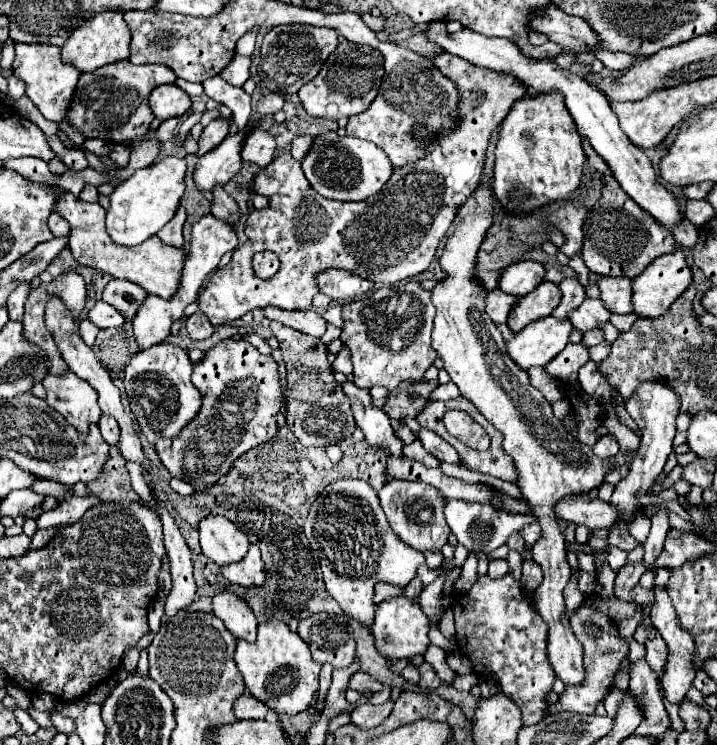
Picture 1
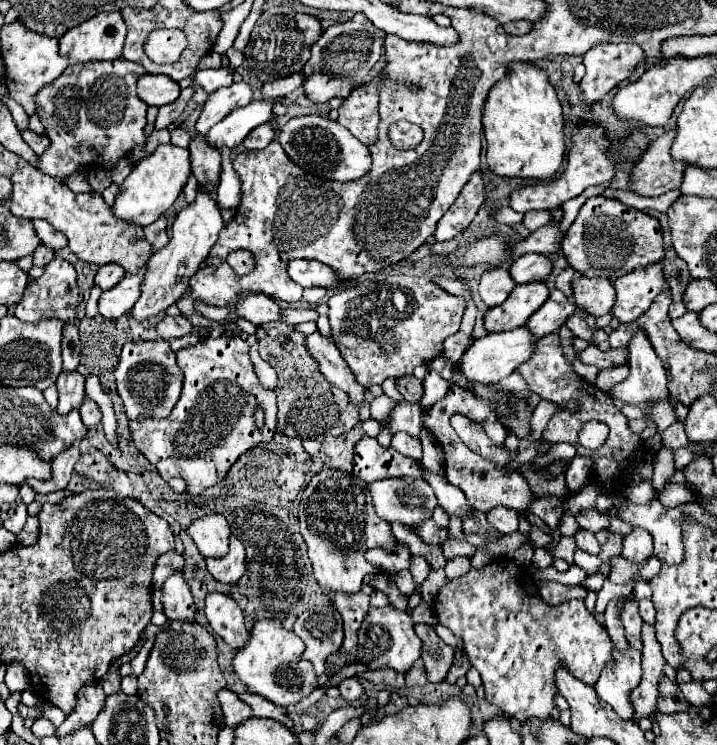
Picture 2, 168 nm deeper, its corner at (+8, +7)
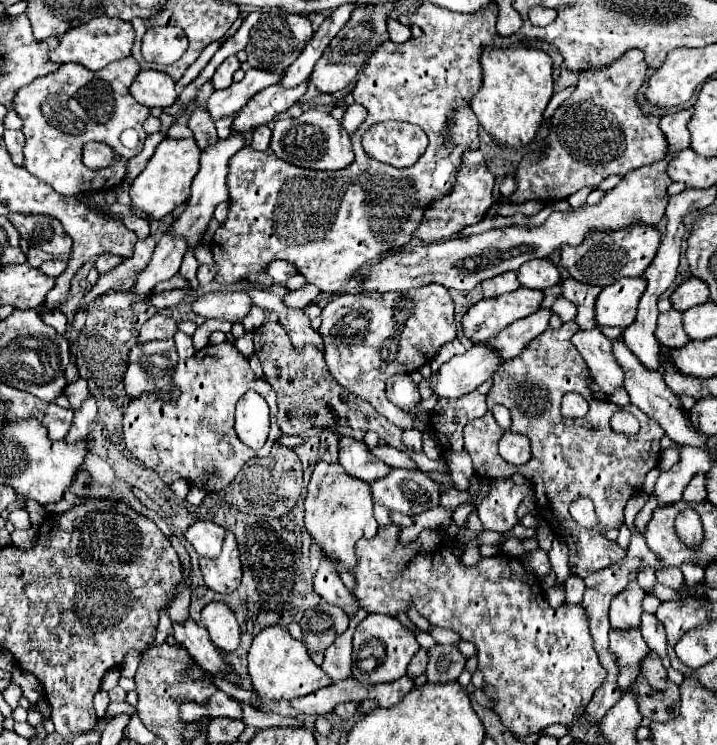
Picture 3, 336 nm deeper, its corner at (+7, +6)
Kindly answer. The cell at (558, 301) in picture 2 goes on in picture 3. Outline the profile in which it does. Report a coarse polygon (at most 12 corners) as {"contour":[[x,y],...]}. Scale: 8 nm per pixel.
{"contour":[[538,310],[486,342],[502,360],[518,356],[548,328],[552,310]]}

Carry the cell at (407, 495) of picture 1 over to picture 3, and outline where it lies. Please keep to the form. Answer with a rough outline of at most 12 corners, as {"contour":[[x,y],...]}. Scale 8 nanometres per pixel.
{"contour":[[394,468],[372,482],[372,498],[406,516],[438,506],[438,486]]}

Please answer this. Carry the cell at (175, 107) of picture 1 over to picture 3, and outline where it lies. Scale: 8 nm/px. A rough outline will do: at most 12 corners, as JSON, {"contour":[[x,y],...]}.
{"contour":[[140,70],[130,86],[148,108],[172,106],[176,82],[156,70]]}

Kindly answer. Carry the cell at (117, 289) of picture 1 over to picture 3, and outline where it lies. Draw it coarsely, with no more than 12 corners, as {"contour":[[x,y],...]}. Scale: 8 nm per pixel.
{"contour":[[102,254],[96,260],[100,274],[122,262],[120,256]]}

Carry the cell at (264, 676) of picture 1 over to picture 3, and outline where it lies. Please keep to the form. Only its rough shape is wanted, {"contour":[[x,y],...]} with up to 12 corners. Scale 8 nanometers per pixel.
{"contour":[[280,626],[248,652],[256,694],[300,698],[332,684]]}

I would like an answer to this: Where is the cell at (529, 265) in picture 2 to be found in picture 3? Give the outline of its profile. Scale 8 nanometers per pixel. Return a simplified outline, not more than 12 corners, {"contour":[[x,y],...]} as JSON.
{"contour":[[548,258],[526,262],[518,280],[526,288],[556,286],[558,270]]}

